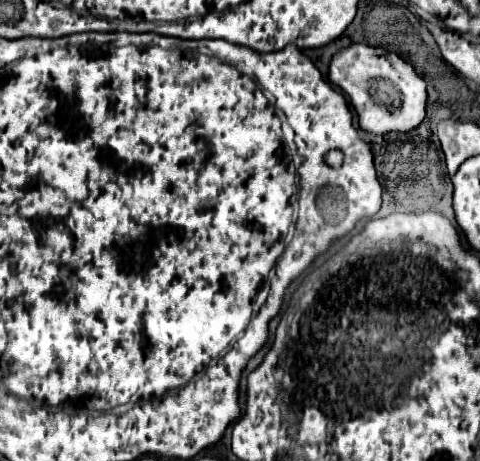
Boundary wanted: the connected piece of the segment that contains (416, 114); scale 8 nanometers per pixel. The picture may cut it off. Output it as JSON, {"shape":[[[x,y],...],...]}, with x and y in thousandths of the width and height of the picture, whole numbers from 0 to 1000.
{"shape":[[[742,93],[704,111],[688,132],[683,171],[729,210],[746,245],[748,273],[779,293],[813,284],[846,289],[871,275],[888,249],[888,176],[825,115],[792,102]]]}

